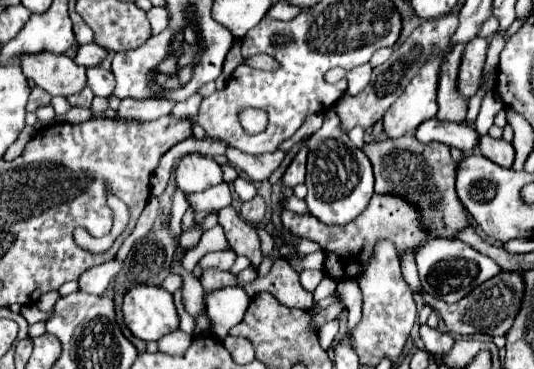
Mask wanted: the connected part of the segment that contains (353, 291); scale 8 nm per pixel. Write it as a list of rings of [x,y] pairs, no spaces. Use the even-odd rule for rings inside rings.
[[[345,279],[337,285],[337,295],[349,313],[349,329],[353,329],[361,319],[361,289],[355,281]]]

